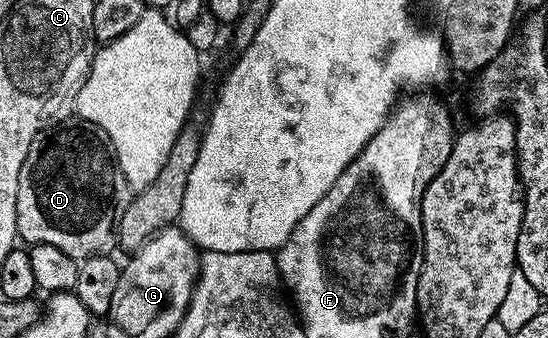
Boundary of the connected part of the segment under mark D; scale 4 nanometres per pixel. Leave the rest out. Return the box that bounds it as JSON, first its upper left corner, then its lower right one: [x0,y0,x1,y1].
[17,118,134,262]

